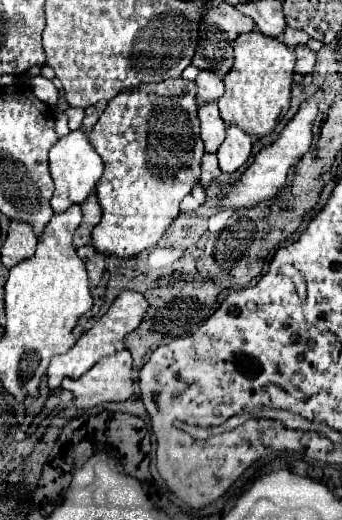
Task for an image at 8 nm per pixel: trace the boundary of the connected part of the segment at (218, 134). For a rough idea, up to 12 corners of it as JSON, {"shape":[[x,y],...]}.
{"shape":[[217,104],[199,106],[205,152],[215,154],[225,140]]}

